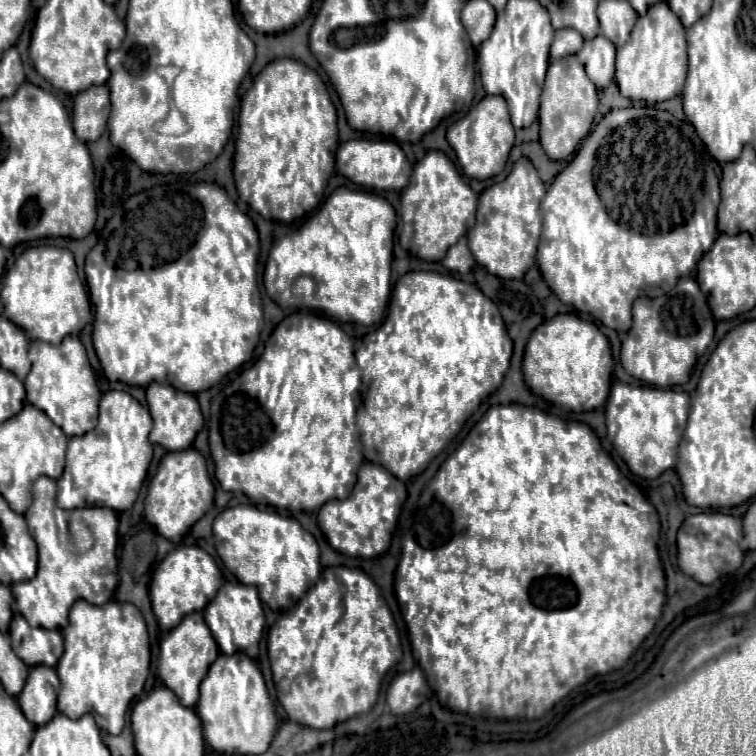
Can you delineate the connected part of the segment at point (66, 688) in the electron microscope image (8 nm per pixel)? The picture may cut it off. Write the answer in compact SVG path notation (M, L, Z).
M81 599L69 611L69 623L62 634L65 653L57 663L59 713L69 719L91 713L99 729L119 735L125 713L131 701L141 695L149 675L149 635L141 611L131 603L109 601L97 607Z

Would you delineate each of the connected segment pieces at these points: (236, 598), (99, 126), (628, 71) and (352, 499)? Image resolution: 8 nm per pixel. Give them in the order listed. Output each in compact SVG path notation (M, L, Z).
M225 583L217 597L205 607L205 623L209 625L221 653L233 655L233 653L247 653L249 657L259 655L259 641L265 627L265 615L261 607L259 593L253 585L241 585L241 583Z
M105 85L89 87L87 91L77 93L72 110L72 124L76 137L85 143L97 141L105 131L109 109L109 89Z
M665 1L649 7L645 17L633 27L631 39L617 49L617 85L623 97L647 103L661 103L681 95L687 75L687 41L679 17Z
M367 461L359 469L359 481L353 493L343 501L327 501L319 509L317 523L335 551L349 557L373 559L379 557L389 547L397 517L399 497L391 485L391 473L385 467Z

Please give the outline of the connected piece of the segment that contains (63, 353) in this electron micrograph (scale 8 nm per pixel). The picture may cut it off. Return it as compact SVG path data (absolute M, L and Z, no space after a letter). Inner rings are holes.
M65 337L61 345L49 345L45 341L33 341L29 347L31 371L25 379L27 401L41 409L67 437L85 435L97 427L97 405L101 391L97 389L93 369L87 361L87 353L79 337Z

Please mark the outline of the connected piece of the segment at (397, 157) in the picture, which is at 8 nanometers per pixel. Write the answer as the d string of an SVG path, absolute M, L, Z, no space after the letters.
M351 139L341 143L337 149L337 171L349 181L377 189L377 191L401 191L409 183L411 163L407 161L403 149L393 139L369 141L369 139Z

